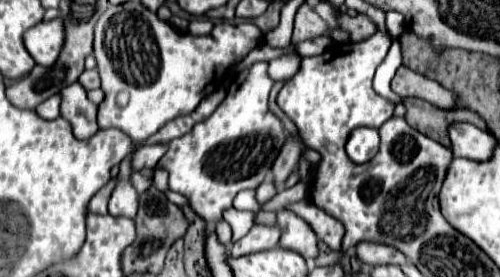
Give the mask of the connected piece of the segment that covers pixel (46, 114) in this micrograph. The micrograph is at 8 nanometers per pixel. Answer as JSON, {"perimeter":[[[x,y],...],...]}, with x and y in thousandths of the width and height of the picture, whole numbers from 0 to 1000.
{"perimeter":[[[104,347],[96,361],[88,361],[76,390],[72,390],[72,412],[88,433],[108,433],[120,419],[120,347]]]}

